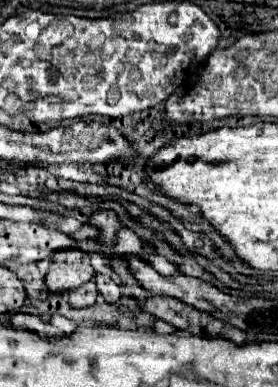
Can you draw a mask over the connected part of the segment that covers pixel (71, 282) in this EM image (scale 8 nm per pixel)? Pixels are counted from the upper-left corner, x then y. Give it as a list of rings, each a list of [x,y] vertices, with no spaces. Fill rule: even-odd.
[[[84,250],[54,252],[50,256],[50,270],[46,274],[46,286],[50,292],[66,292],[94,278],[90,254]]]

